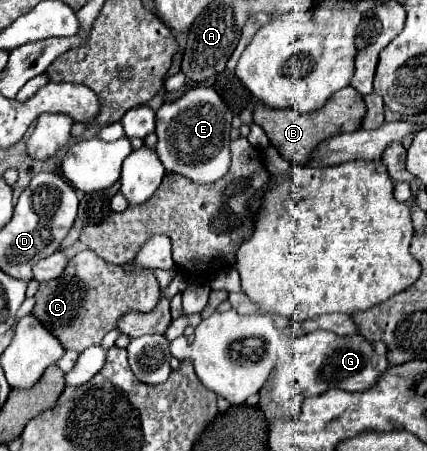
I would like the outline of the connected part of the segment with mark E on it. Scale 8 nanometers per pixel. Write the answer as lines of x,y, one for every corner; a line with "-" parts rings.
193,87
177,101
163,103
157,111
157,155
167,171
179,173
199,185
209,185
221,179
231,165
229,131
233,113
227,109
215,89

